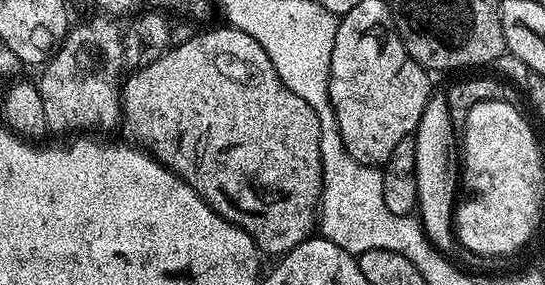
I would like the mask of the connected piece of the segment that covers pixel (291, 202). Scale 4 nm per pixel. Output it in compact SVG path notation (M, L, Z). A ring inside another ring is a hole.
M220 24L214 30L205 30L186 42L181 42L166 50L159 60L147 64L141 70L132 71L124 79L121 91L121 112L124 125L129 125L129 130L134 134L136 141L148 153L152 154L158 162L164 162L174 174L178 174L189 187L204 200L221 218L234 222L247 236L255 240L258 251L262 255L280 256L286 254L291 248L295 248L300 242L305 241L314 233L319 222L319 207L321 204L321 153L319 152L319 140L321 129L319 128L319 116L315 116L315 108L307 104L307 100L295 96L287 84L275 72L267 52L247 32L236 30L228 24Z

